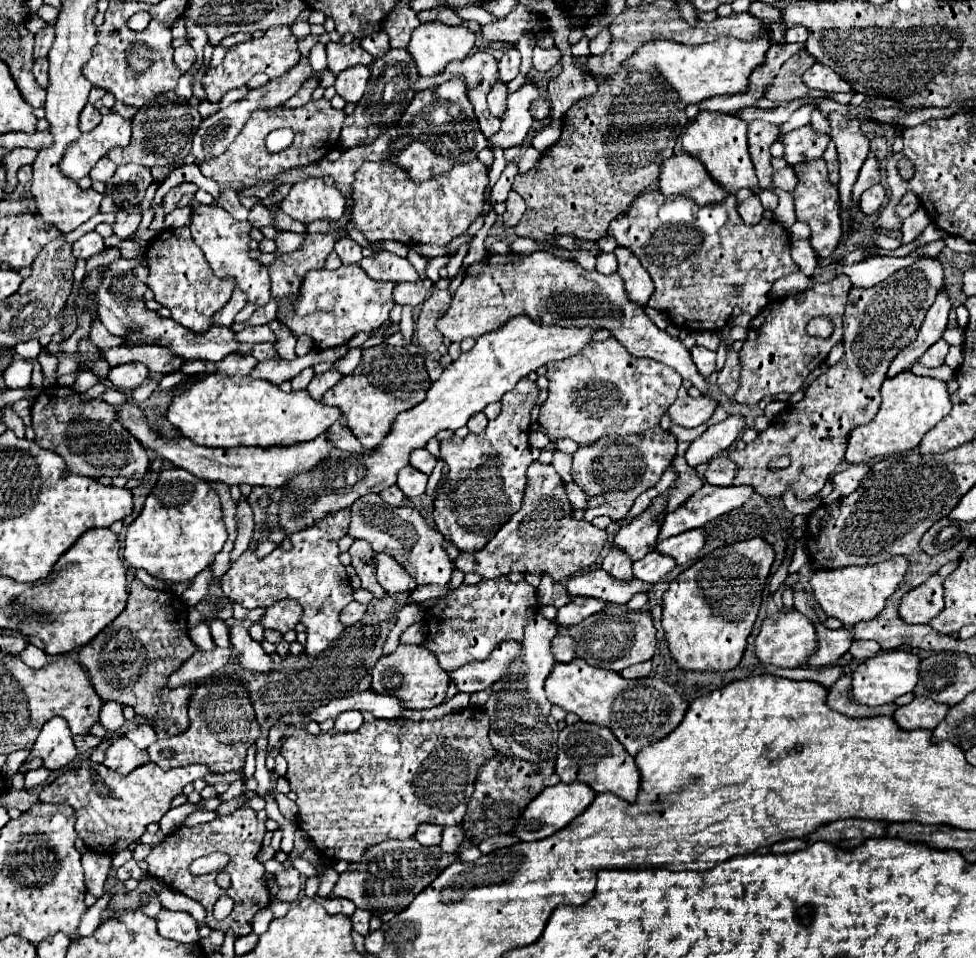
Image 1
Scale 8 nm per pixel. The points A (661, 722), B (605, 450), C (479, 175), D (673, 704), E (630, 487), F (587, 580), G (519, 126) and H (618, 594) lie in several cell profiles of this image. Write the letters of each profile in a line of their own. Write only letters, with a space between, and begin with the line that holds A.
A D
B E
C
F H
G

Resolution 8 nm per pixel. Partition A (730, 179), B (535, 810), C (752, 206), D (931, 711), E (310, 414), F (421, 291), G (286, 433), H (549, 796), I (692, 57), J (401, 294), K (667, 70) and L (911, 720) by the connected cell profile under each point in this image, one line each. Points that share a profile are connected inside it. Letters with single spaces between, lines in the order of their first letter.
A
B H
C
D L
E G
F J
I K

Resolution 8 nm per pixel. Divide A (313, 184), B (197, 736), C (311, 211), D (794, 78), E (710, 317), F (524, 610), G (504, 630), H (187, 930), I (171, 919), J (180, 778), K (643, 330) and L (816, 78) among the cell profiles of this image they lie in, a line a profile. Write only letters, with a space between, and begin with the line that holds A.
A C
B
D
E
F G
H I
J
K
L

